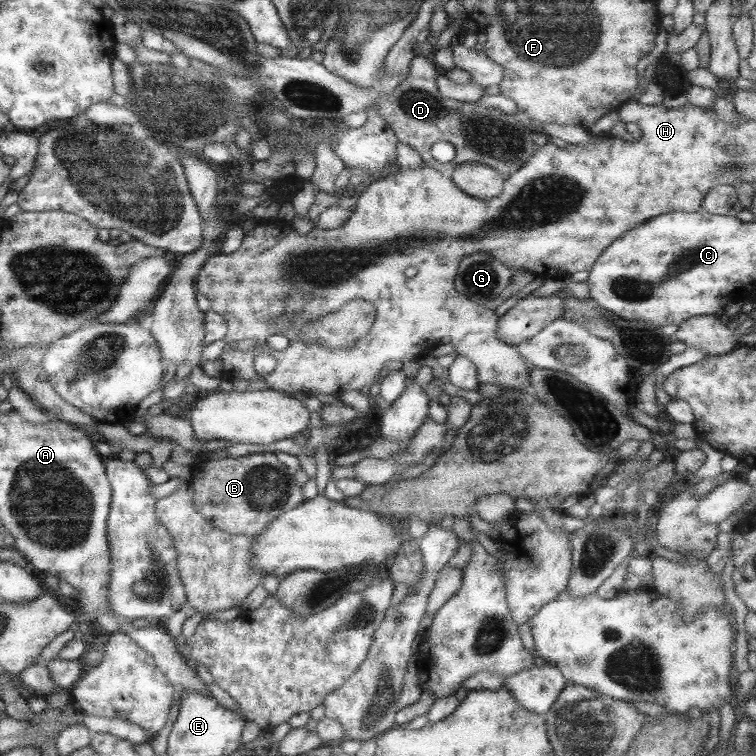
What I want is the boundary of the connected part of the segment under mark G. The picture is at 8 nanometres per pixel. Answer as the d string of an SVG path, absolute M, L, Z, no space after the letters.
M475 252L459 262L453 276L453 286L457 294L486 306L499 297L515 271L495 262L489 252Z

